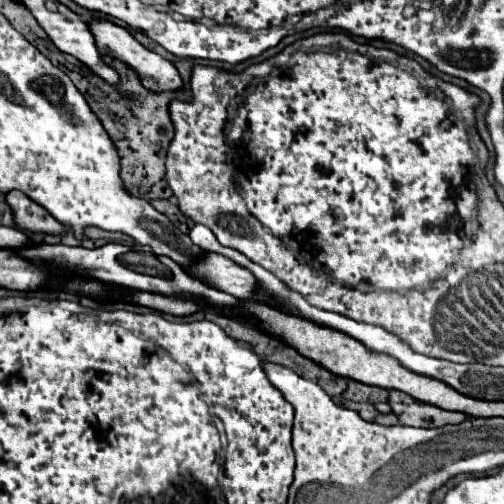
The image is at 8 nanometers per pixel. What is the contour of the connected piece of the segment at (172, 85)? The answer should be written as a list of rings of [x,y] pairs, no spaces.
[[[93,21],[93,23],[89,25],[89,29],[91,29],[93,37],[95,37],[97,49],[103,51],[103,55],[121,59],[121,61],[127,63],[133,71],[151,77],[151,81],[145,81],[145,83],[143,83],[147,89],[151,89],[151,91],[155,91],[155,93],[159,93],[159,91],[179,91],[179,89],[183,89],[183,81],[181,81],[181,77],[179,77],[177,67],[175,67],[171,61],[163,59],[161,55],[157,55],[157,53],[145,49],[127,29],[117,27],[117,25],[109,23],[109,21]]]

